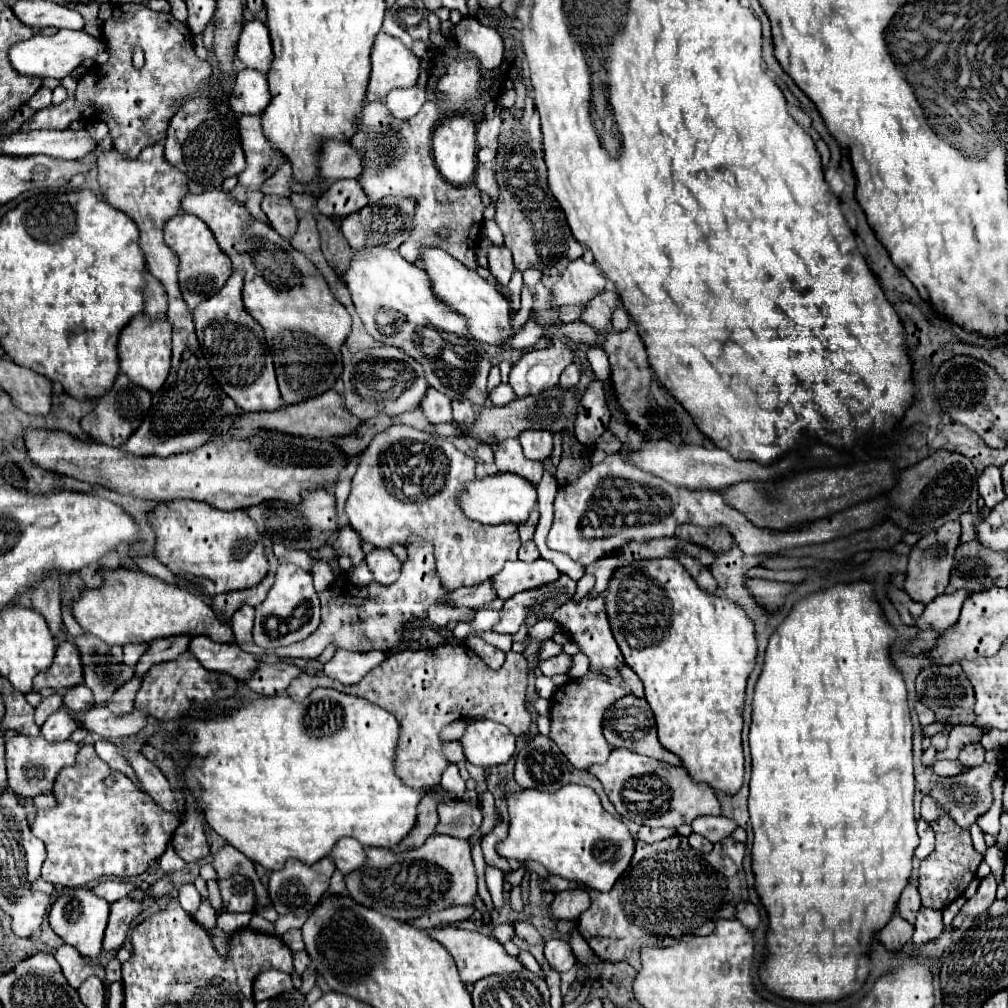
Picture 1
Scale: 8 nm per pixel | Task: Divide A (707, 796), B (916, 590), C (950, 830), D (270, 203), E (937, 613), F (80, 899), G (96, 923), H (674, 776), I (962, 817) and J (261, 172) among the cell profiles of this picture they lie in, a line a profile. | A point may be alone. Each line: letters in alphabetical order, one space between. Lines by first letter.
A H
B
C
D
E
F G
I
J

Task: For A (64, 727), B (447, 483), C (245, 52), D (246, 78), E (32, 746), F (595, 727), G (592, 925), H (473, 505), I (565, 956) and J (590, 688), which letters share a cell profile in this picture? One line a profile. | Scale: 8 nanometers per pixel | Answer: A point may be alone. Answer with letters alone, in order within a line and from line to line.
A
B
C
D
E
F J
G
H
I

